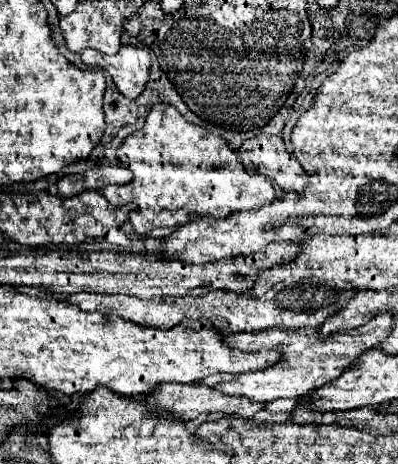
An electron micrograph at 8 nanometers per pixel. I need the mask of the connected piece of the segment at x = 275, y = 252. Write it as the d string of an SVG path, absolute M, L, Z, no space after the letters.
M274 242L270 243L262 253L255 253L254 256L238 256L229 260L243 260L243 258L249 258L249 268L251 268L251 258L253 258L253 264L259 268L259 270L257 270L258 275L261 268L273 268L275 264L287 264L287 260L293 260L297 254L299 254L299 244L297 244L297 242Z

